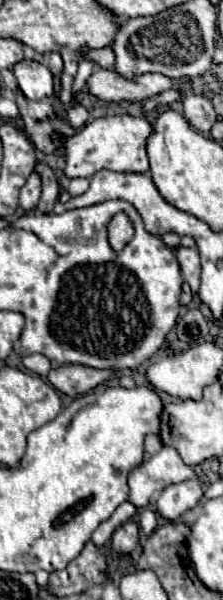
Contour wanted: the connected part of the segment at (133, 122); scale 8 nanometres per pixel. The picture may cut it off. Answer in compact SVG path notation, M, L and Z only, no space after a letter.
M115 114L95 118L85 124L73 136L55 134L53 138L61 144L63 160L65 160L65 176L67 178L91 178L95 172L107 168L113 172L149 172L149 162L145 154L145 140L151 134L151 124L143 118L135 118L129 114Z

